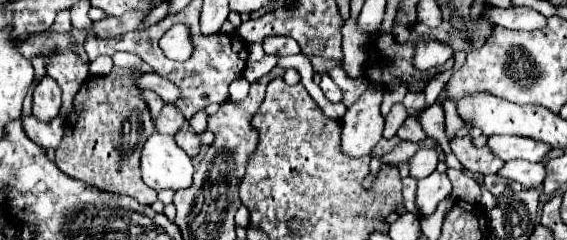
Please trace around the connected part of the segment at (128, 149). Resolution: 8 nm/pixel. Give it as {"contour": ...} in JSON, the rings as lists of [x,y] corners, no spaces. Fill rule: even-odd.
{"contour":[[[113,67],[111,73],[93,75],[81,85],[75,97],[75,113],[69,115],[69,119],[65,119],[65,143],[57,149],[55,163],[65,175],[79,179],[91,187],[117,193],[117,195],[129,195],[139,203],[151,205],[157,201],[157,191],[153,191],[143,183],[141,171],[139,171],[139,157],[141,157],[141,147],[145,139],[155,131],[155,123],[143,99],[143,89],[137,85],[137,79],[141,75],[143,75],[141,71],[135,73],[131,69]]]}

